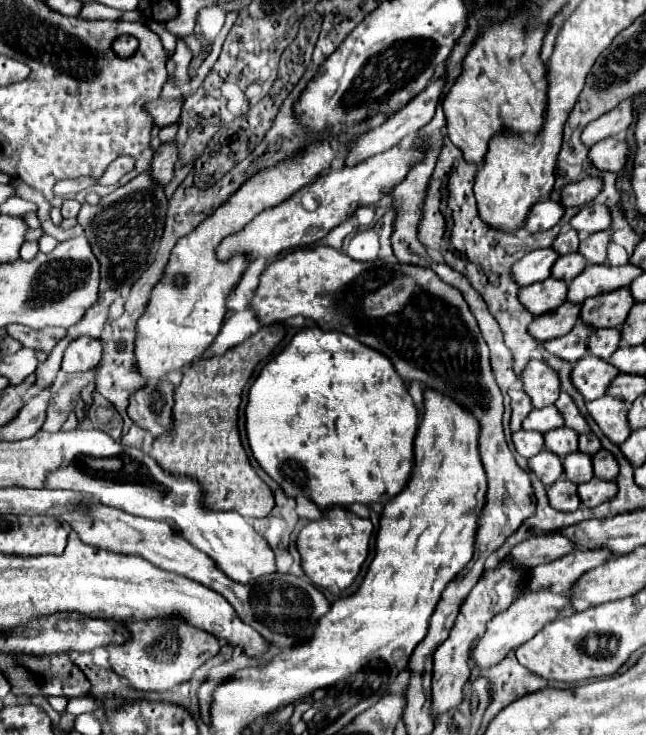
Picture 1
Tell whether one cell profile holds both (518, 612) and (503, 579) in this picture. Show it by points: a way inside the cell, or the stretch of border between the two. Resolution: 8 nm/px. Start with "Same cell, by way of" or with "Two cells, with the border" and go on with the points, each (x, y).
Two cells, with the border (471, 666), (469, 658), (471, 649), (480, 639), (480, 636), (484, 635), (487, 623), (495, 615), (506, 611), (521, 593)

